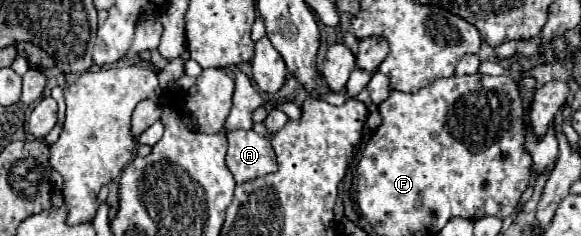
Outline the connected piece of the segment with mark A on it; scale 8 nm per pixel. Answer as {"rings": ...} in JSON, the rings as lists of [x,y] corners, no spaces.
{"rings":[[[252,129],[238,130],[237,134],[229,133],[226,165],[232,171],[236,183],[246,183],[260,175],[274,173],[276,159],[270,139]]]}

